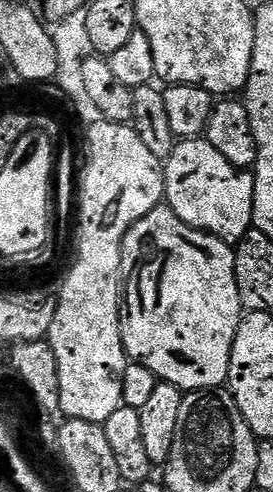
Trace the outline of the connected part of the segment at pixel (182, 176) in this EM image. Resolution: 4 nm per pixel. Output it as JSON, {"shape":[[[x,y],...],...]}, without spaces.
{"shape":[[[206,137],[184,138],[174,143],[175,151],[165,162],[165,202],[175,210],[185,224],[196,230],[207,231],[226,240],[242,240],[247,237],[255,220],[255,175],[233,165]]]}

